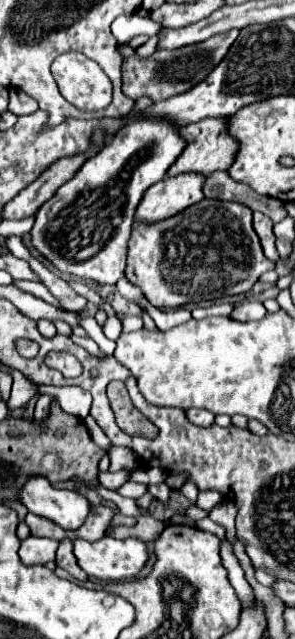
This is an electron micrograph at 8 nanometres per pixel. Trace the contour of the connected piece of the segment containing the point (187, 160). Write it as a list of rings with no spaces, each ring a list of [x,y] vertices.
[[[207,117],[197,123],[185,125],[181,131],[183,131],[183,137],[187,137],[187,149],[171,165],[167,173],[169,177],[179,175],[179,173],[191,173],[191,171],[211,175],[213,171],[229,169],[233,165],[235,155],[239,151],[239,141],[229,133],[229,117]]]

